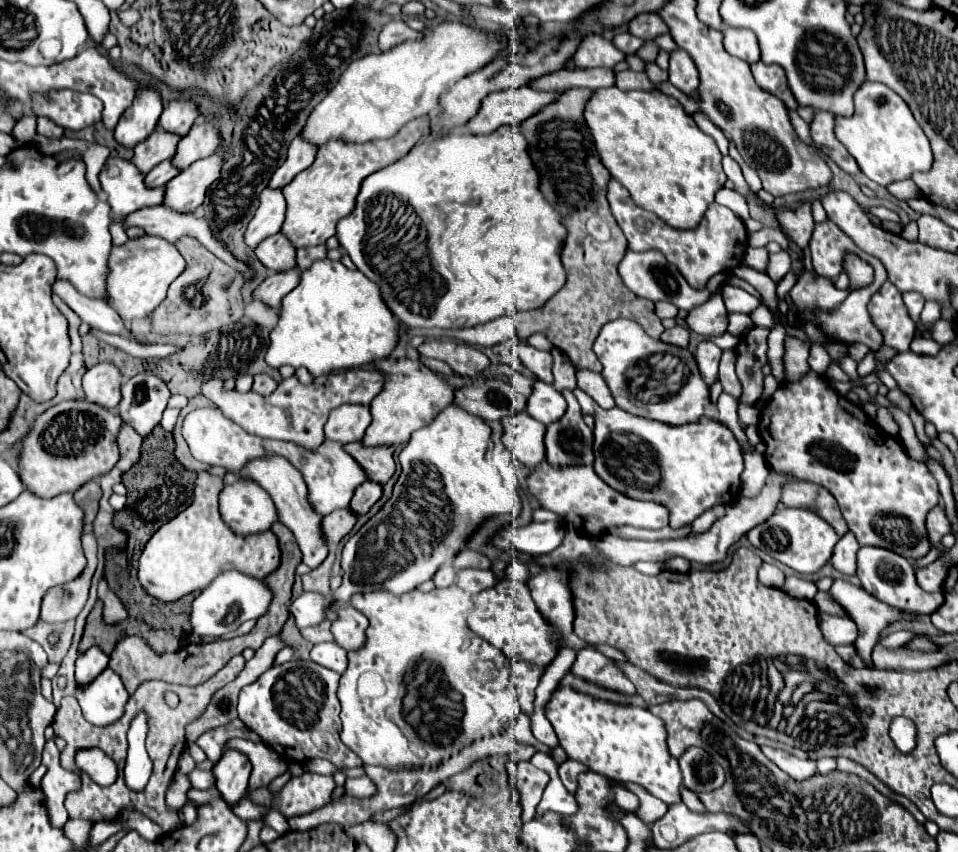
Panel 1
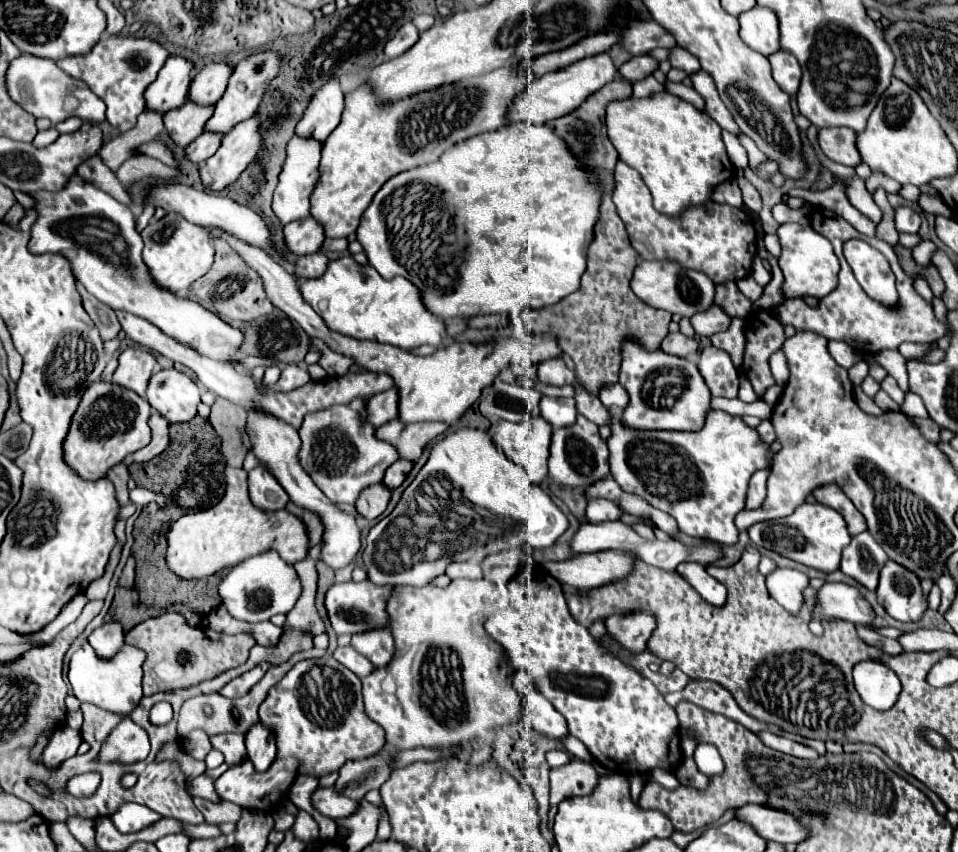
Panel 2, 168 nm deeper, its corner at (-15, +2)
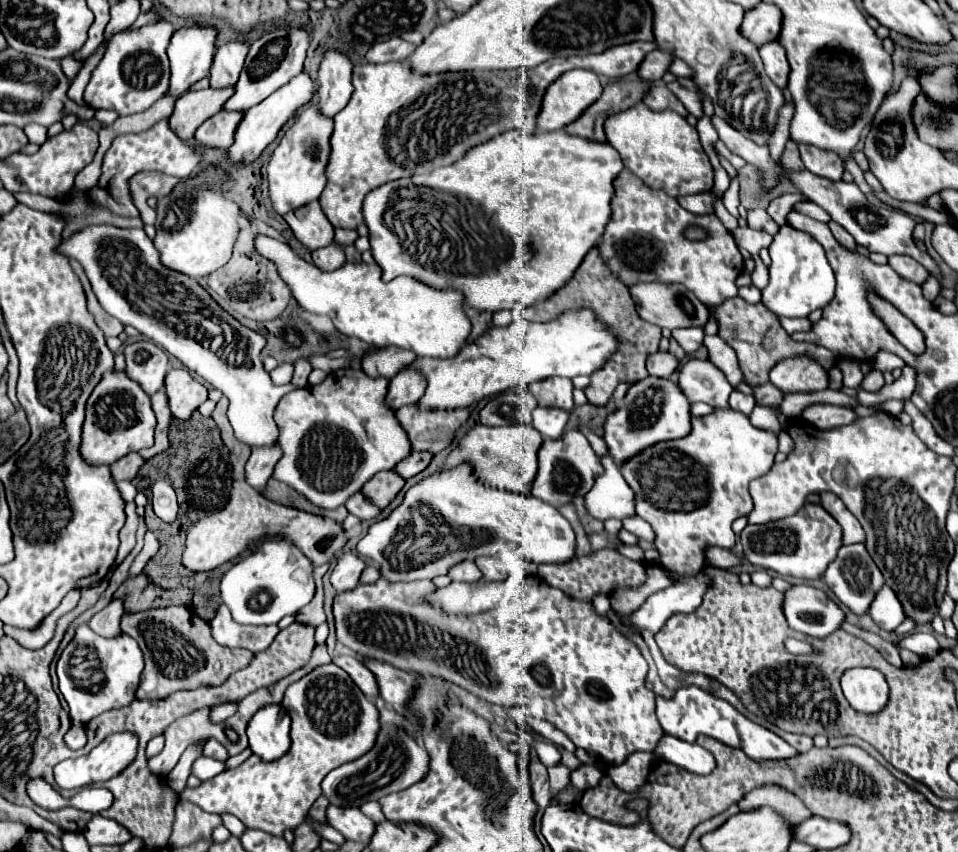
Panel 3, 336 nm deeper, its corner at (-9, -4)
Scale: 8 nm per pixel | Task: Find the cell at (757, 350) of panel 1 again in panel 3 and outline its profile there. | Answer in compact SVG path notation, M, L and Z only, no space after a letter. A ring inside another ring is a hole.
M735 296L735 298L725 300L719 306L713 306L711 314L713 314L713 318L719 324L719 332L717 334L735 350L735 354L739 358L739 366L741 366L741 370L745 374L745 380L751 386L765 384L769 380L767 378L769 370L779 360L793 358L793 356L809 356L815 362L819 362L825 370L831 370L835 366L835 354L829 352L827 348L817 346L817 344L799 344L799 342L793 342L789 338L789 334L783 330L781 322L779 322L779 316L773 314L771 310L767 310L765 304L761 304L761 302L759 304L749 304L747 300Z

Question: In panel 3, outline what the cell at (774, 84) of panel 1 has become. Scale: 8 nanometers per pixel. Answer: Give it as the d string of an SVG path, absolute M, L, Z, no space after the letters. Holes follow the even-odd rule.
M773 40L769 44L763 44L759 48L759 54L763 58L765 72L769 74L769 78L773 78L773 82L779 88L785 88L789 76L789 62L785 58L785 48L777 40Z

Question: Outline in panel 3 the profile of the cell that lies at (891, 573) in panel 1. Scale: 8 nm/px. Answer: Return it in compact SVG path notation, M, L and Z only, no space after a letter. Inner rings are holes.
M883 586L881 594L877 594L877 598L873 600L869 614L871 614L873 622L881 630L887 630L887 632L893 632L905 620L899 598L893 594L893 590L887 590L887 586Z

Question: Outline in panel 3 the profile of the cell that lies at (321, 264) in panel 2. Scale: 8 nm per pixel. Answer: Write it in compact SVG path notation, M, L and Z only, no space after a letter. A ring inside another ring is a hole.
M337 242L319 248L313 252L313 262L321 268L321 270L337 270L345 264L345 248Z

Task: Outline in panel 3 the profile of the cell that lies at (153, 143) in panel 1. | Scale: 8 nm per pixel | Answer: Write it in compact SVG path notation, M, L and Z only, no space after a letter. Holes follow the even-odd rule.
M235 86L227 88L207 88L183 94L171 116L171 126L179 138L191 138L195 130L213 114L217 114L223 104L233 96Z

